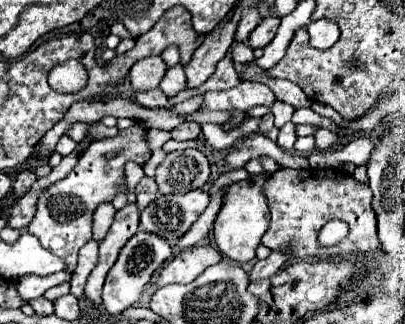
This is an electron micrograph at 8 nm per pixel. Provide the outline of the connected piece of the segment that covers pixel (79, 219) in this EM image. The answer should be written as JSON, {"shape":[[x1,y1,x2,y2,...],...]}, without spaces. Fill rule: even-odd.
{"shape":[[133,124,127,130,121,130,115,138,103,138,95,140,87,146,87,150,79,156,77,166,63,178,61,182,47,188,37,202,37,212,29,224,29,232,39,238,41,246,61,260,69,264,67,272,73,272,77,266,77,252,83,244,91,240,91,218,99,204,111,202,115,194,121,190,127,194,125,184,125,162,133,160,135,164,143,166,151,158,149,142,147,142,147,130,139,124],[117,150,119,156,107,160,105,154]]}

